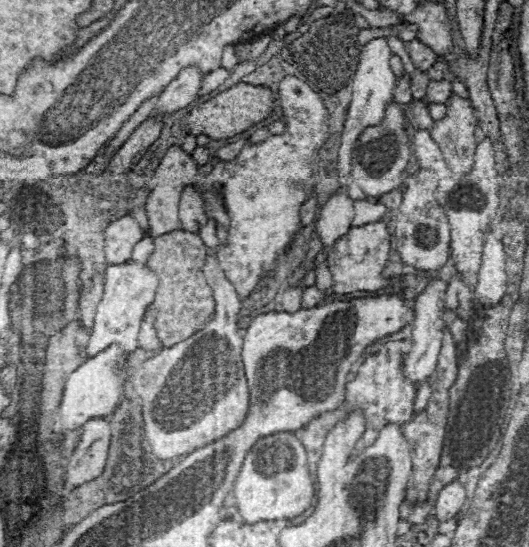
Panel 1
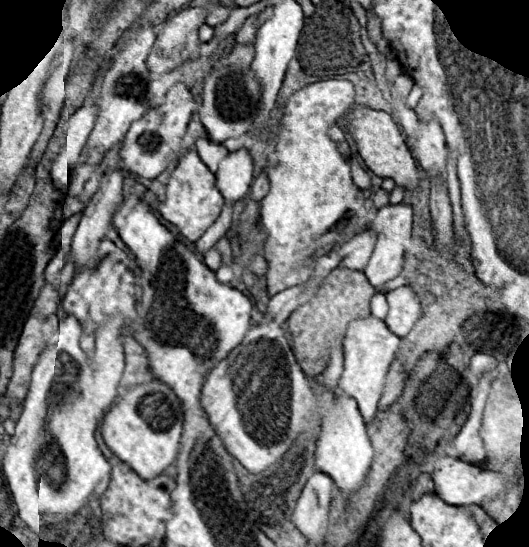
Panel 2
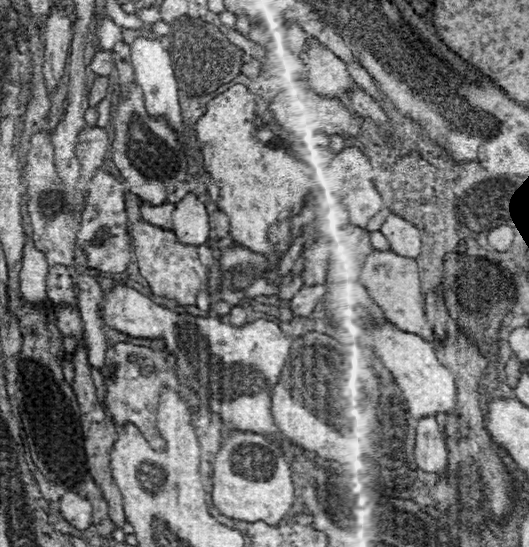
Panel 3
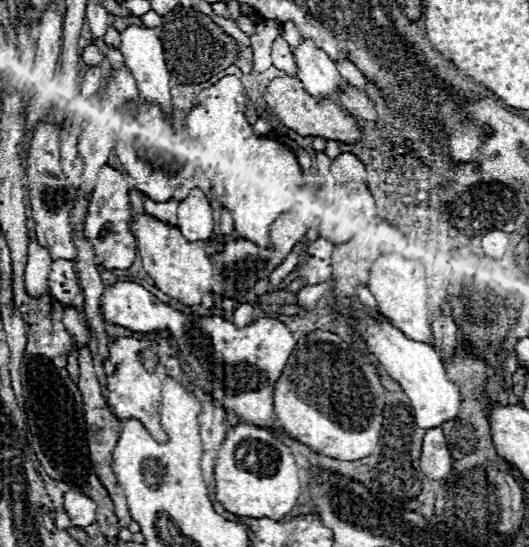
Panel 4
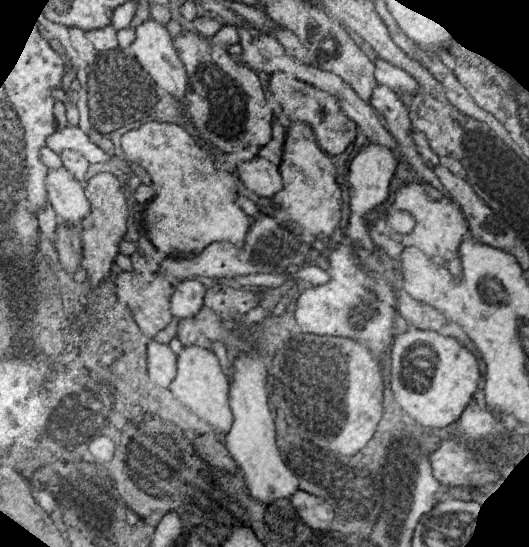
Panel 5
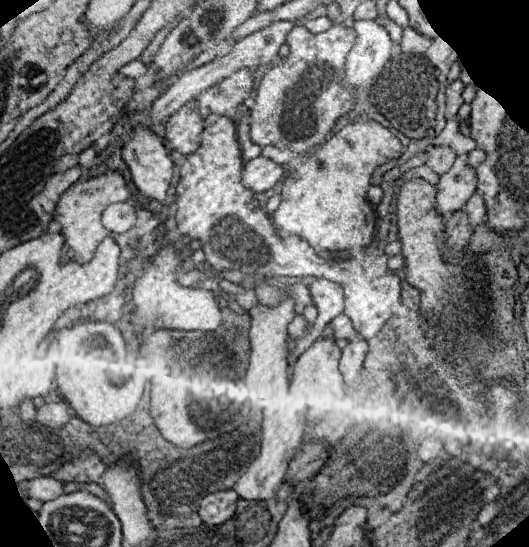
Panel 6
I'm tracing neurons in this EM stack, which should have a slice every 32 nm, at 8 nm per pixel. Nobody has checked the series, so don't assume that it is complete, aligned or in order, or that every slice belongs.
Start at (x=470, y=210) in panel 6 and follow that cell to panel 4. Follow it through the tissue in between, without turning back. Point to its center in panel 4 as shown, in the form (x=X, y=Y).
(x=350, y=72)

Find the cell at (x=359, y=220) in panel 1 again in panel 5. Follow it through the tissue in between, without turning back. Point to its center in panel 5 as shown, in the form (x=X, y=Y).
(x=272, y=152)

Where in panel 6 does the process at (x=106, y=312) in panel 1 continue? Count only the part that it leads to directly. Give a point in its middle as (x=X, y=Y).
(x=317, y=383)

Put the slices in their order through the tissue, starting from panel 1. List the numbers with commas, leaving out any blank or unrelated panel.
1, 2, 3, 4, 5, 6

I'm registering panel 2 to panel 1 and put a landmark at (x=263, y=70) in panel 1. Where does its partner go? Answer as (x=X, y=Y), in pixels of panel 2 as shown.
(x=375, y=91)

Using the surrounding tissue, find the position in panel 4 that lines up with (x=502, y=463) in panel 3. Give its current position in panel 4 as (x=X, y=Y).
(x=509, y=472)

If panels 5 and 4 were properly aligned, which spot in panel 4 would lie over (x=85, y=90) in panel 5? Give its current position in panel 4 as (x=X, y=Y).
(x=215, y=18)

